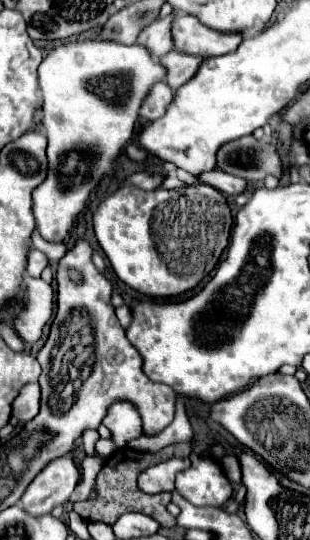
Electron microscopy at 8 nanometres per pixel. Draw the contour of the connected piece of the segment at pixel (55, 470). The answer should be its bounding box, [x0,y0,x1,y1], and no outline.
[19,455,79,515]

